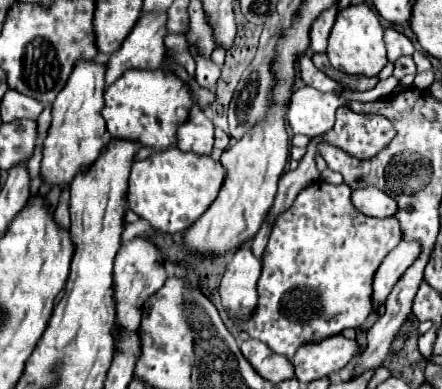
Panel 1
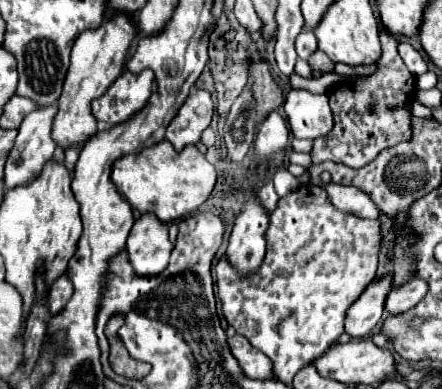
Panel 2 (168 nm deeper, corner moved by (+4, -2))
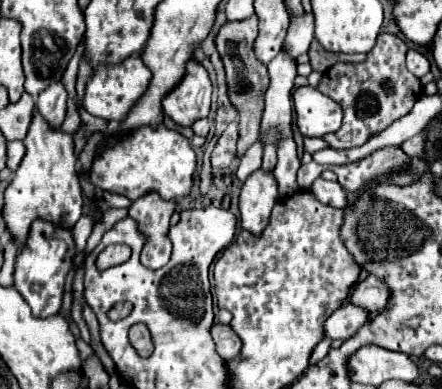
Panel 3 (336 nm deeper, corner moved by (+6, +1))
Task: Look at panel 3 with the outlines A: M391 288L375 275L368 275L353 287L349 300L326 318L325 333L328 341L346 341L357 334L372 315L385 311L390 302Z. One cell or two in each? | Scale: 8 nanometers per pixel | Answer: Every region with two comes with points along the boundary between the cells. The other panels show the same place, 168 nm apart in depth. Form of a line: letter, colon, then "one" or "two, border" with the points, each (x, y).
A: two, border (349, 299), (353, 304), (363, 306), (372, 314)

